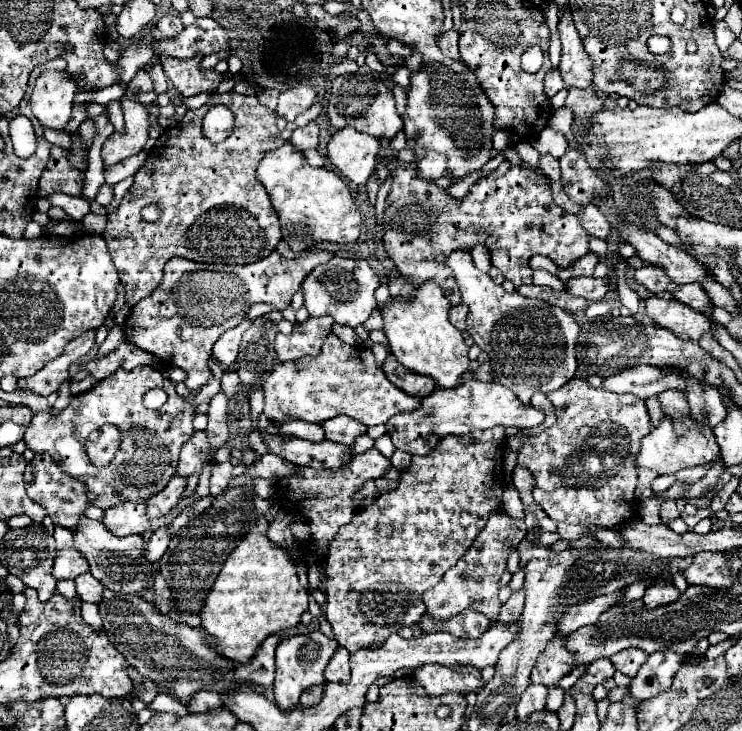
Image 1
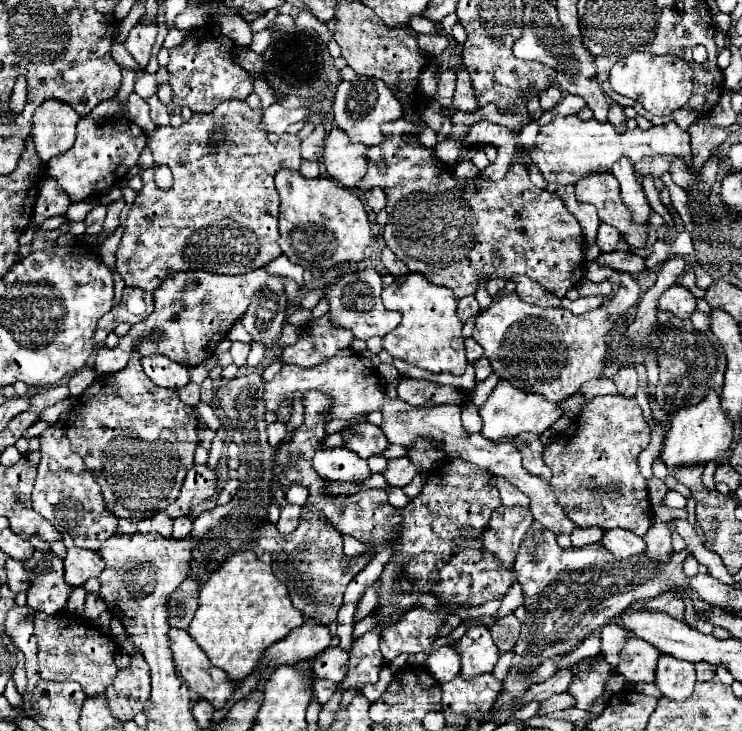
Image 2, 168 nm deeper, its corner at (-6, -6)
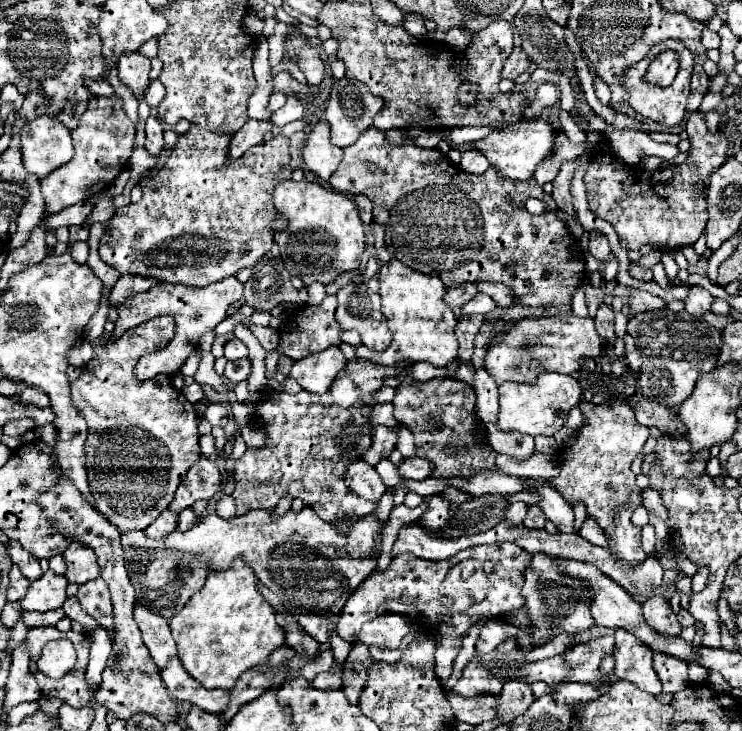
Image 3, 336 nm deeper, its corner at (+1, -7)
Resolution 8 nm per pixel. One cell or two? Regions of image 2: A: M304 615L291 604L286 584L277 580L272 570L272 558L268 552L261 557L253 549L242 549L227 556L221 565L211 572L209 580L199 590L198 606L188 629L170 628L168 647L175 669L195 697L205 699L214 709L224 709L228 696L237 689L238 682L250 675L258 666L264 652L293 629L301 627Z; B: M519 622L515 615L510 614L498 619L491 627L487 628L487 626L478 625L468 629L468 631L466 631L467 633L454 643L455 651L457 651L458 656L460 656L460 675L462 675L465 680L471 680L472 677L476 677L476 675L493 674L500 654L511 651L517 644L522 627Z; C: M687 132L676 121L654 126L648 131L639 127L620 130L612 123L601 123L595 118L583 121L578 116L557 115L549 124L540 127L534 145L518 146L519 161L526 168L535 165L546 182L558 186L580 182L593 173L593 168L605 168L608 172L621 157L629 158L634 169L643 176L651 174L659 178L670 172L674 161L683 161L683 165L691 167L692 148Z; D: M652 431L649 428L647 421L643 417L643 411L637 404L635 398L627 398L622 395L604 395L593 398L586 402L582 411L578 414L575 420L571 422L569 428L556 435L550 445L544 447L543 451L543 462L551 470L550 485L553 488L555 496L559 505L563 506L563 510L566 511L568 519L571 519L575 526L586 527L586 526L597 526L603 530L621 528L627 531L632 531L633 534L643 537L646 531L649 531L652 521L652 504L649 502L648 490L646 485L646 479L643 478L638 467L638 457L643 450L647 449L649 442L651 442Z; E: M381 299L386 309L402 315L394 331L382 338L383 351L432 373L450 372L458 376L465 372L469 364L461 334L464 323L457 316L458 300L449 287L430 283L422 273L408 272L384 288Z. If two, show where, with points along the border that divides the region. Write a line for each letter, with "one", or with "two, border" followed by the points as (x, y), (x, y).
A: two, border (186, 630), (208, 660), (231, 680), (237, 682)
B: two, border (488, 627), (492, 642), (501, 652)
C: one
D: one
E: one

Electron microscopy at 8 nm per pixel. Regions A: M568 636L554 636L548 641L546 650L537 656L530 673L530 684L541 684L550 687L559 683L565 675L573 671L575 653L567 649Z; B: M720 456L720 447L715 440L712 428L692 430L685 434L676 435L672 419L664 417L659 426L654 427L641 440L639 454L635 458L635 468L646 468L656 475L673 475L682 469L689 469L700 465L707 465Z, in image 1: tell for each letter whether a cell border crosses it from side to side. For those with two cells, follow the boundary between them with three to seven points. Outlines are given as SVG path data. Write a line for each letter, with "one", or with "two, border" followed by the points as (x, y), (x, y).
A: one
B: one

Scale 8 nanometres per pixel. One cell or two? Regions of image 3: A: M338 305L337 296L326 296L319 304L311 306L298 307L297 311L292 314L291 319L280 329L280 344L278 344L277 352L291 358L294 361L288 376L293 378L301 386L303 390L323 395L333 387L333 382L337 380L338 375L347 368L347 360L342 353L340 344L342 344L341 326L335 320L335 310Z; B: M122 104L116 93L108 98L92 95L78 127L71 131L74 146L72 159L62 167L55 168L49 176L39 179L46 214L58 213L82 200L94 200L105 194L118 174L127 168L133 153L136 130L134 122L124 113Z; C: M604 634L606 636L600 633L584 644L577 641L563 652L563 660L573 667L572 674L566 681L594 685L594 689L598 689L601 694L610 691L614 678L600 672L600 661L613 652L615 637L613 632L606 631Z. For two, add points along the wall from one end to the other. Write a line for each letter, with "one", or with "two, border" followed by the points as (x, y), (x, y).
A: two, border (337, 347), (335, 345), (329, 346), (315, 354), (294, 361)
B: one
C: one

